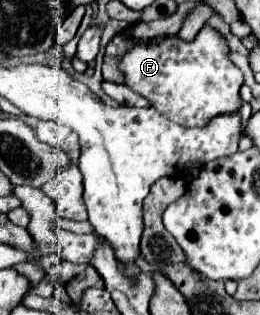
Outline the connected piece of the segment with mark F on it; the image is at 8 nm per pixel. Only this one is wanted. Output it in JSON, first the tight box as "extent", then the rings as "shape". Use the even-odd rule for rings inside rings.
{"extent":[120,27,244,127],"shape":[[[202,27],[198,37],[192,43],[186,43],[182,39],[174,37],[160,37],[152,39],[150,43],[136,45],[124,59],[120,61],[120,69],[126,75],[126,85],[146,97],[154,109],[158,109],[162,115],[166,115],[170,121],[184,125],[184,127],[204,127],[208,125],[214,117],[226,115],[226,113],[236,113],[242,107],[240,99],[240,87],[244,83],[242,71],[228,59],[228,45],[224,39],[210,27]]]}

